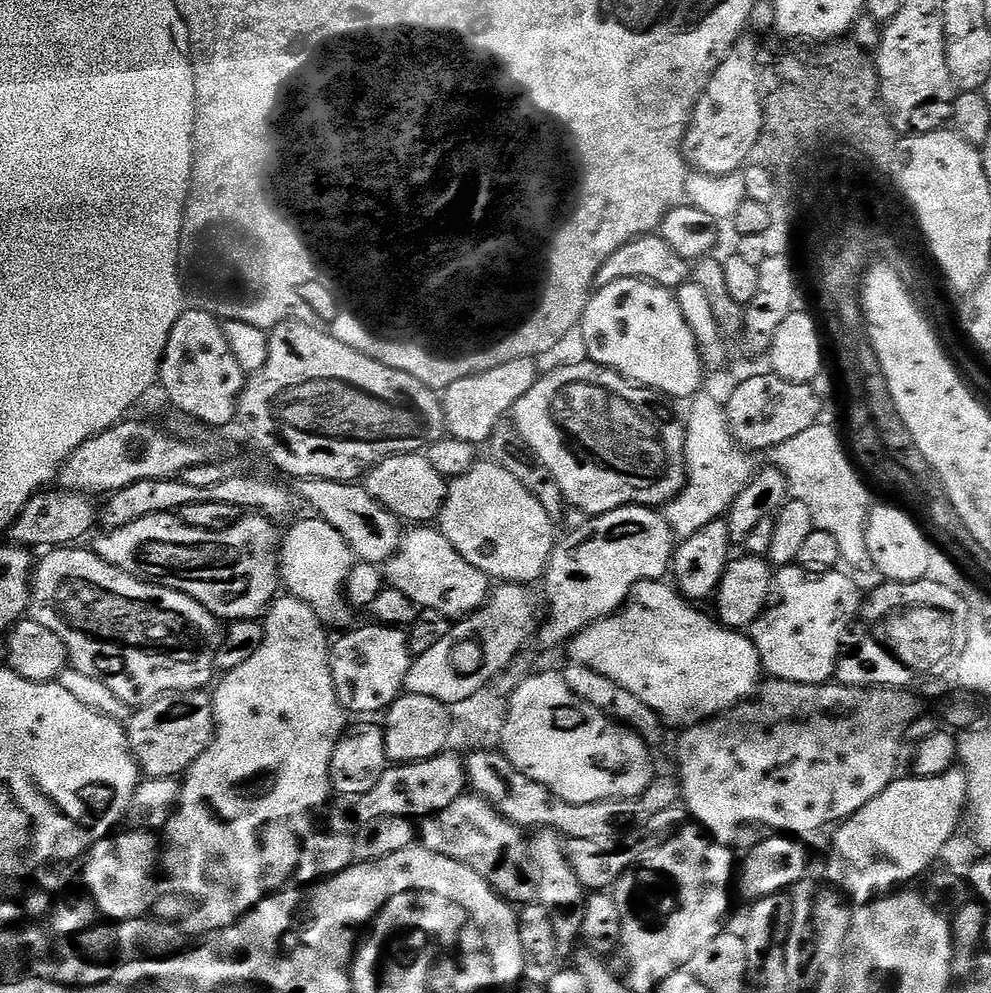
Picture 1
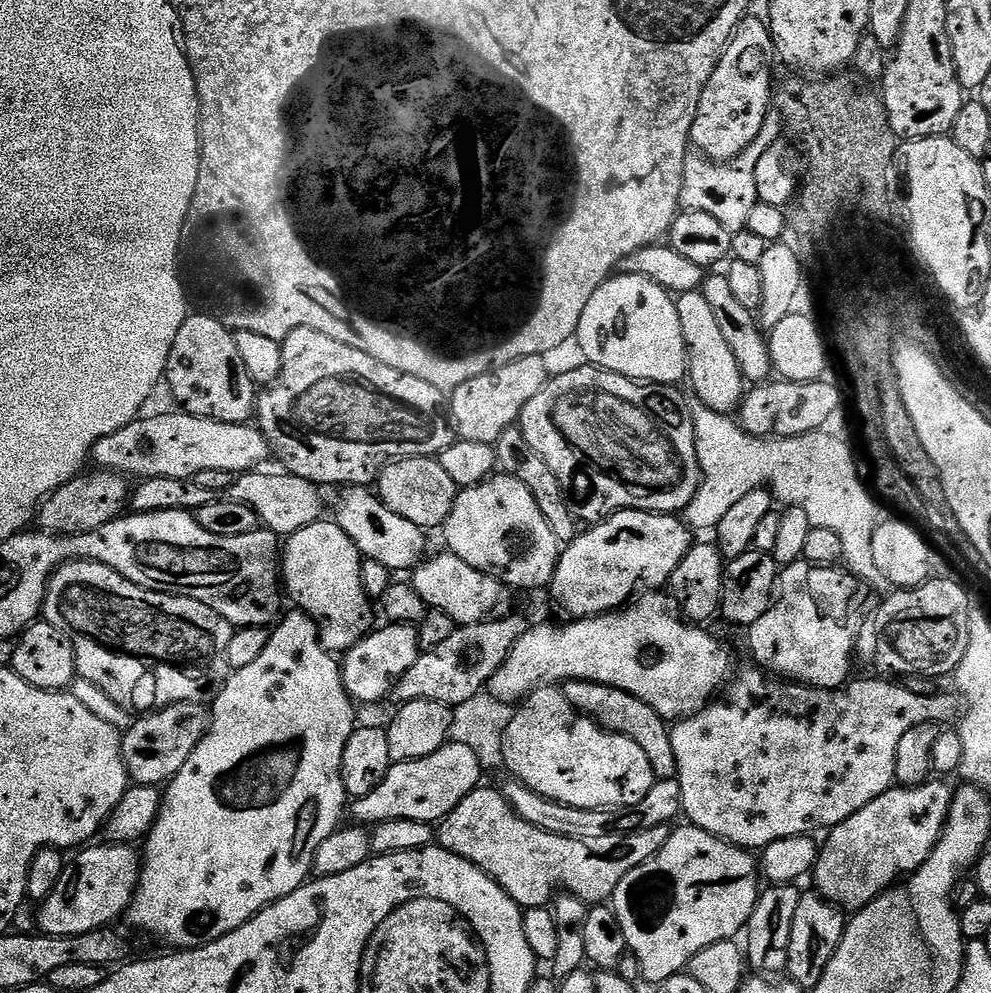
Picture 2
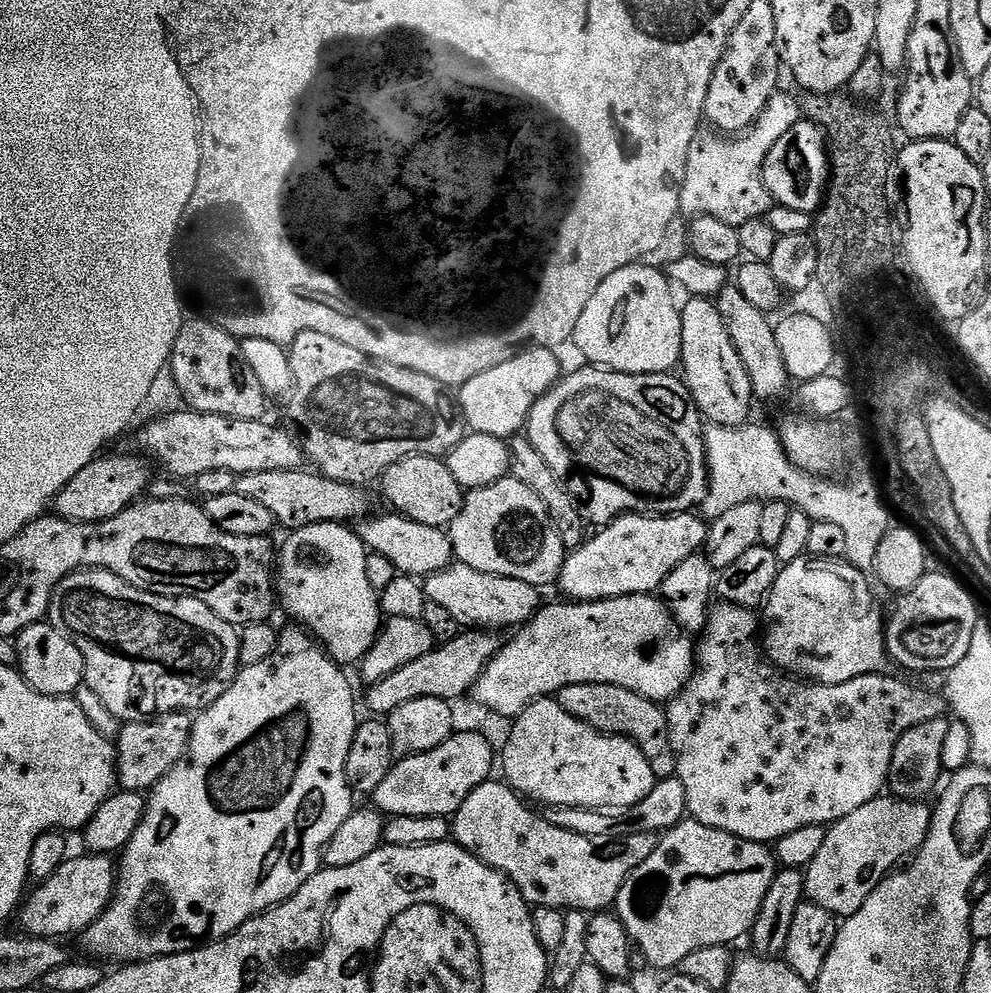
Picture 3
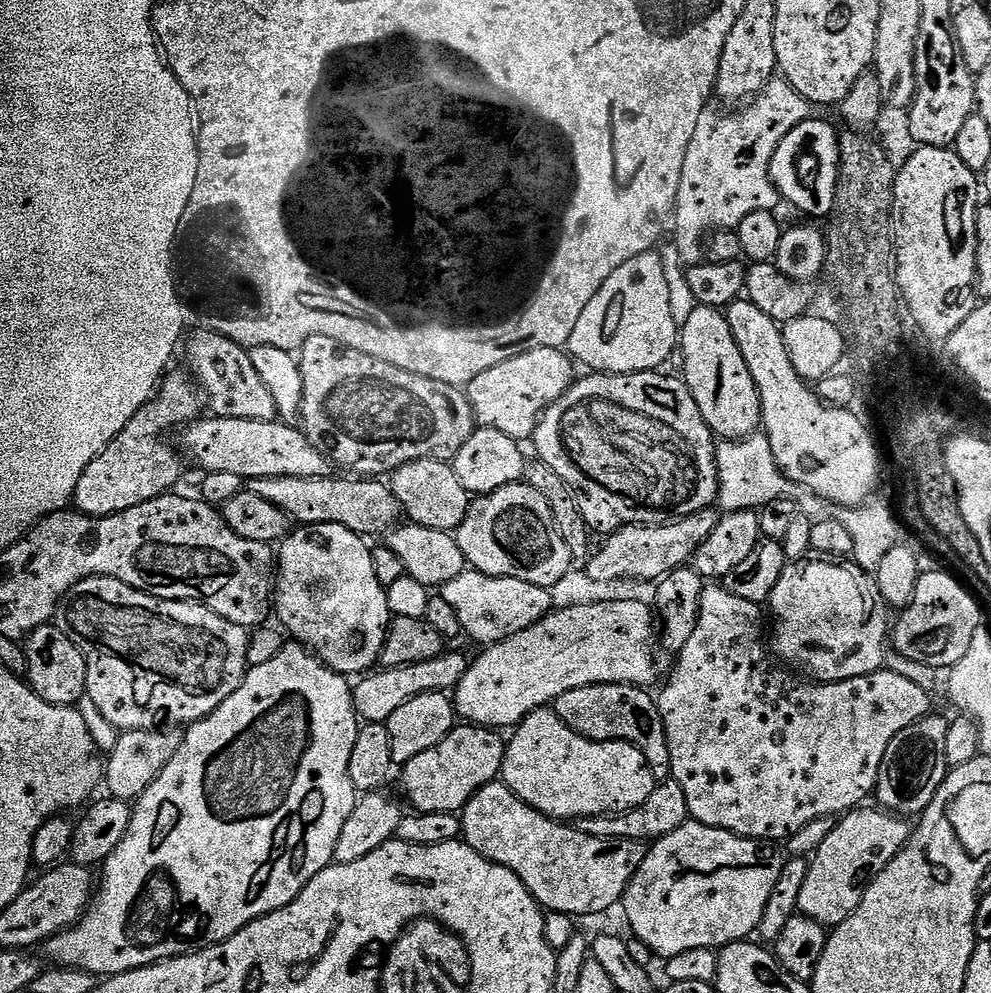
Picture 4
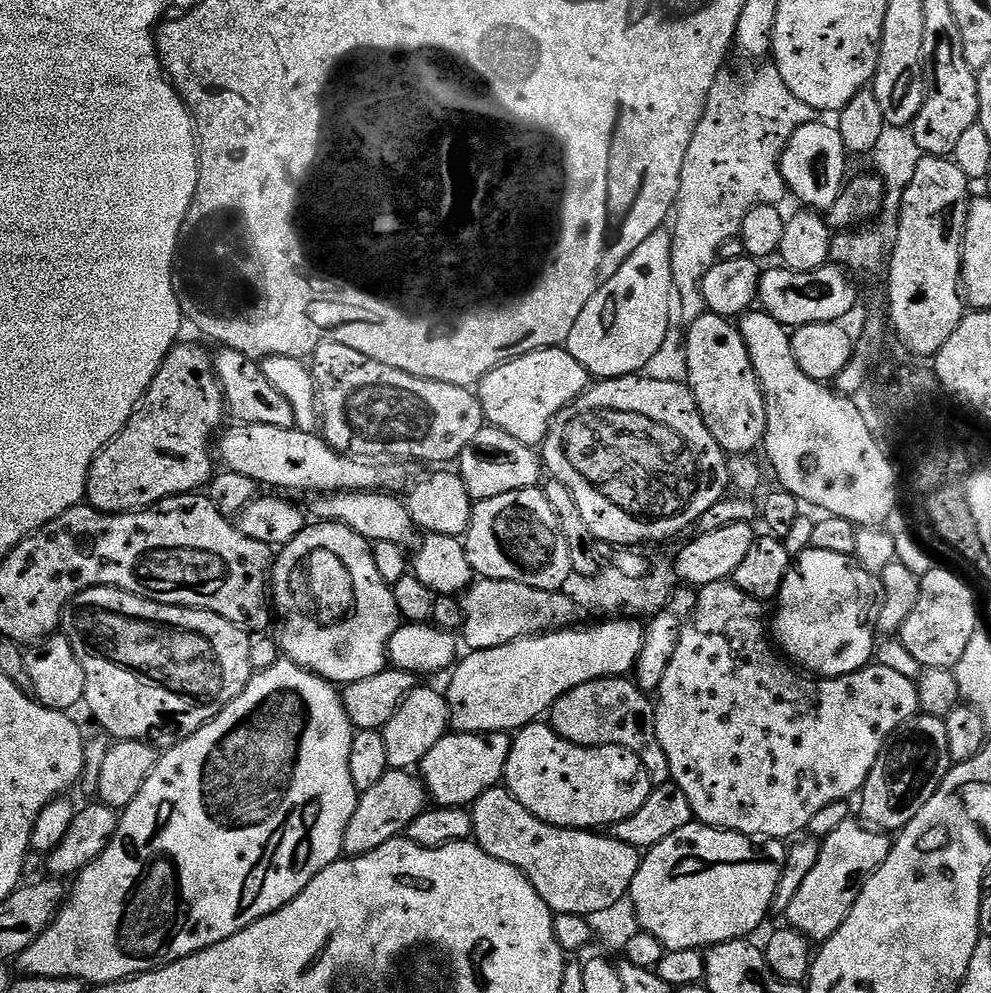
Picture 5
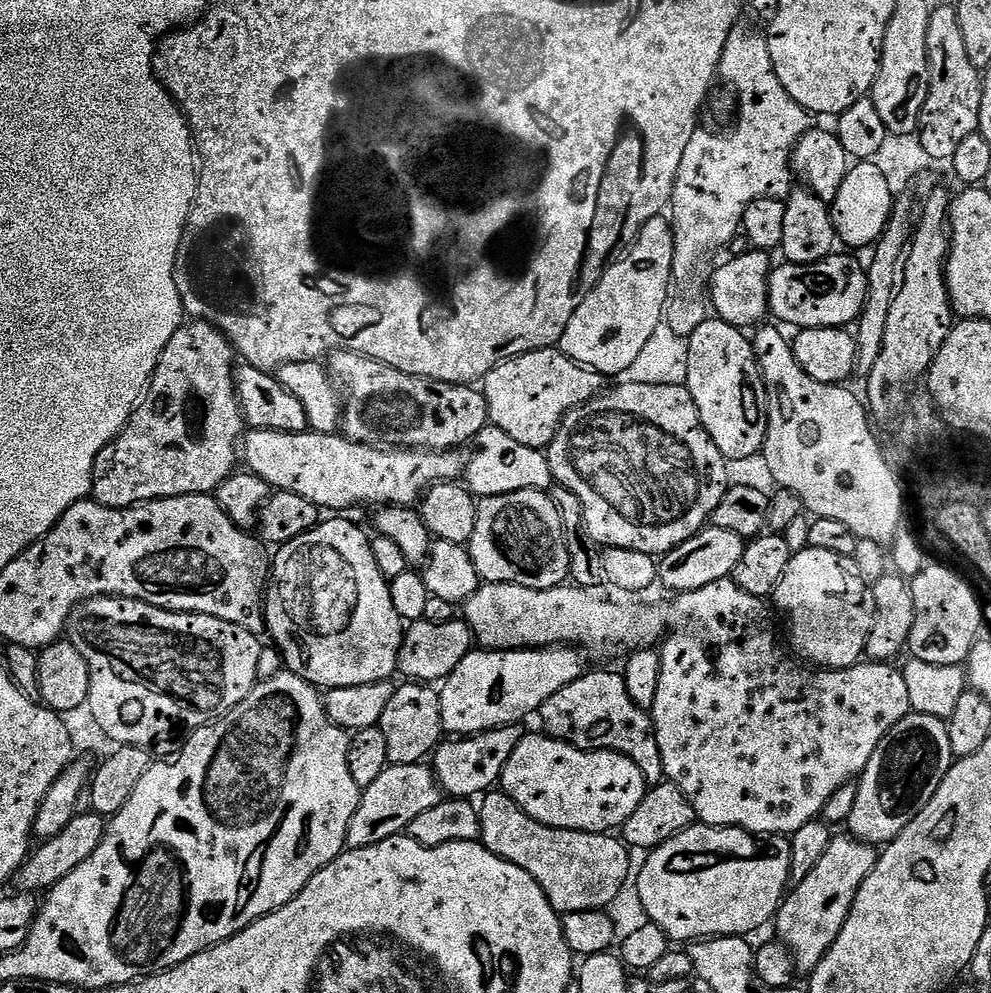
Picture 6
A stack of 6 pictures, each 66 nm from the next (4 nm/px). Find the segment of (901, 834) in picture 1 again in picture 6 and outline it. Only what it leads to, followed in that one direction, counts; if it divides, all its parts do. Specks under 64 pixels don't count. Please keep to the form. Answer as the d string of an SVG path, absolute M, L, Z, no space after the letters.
M837 835L830 846L826 846L826 854L822 854L818 866L814 866L814 870L810 870L810 874L806 874L806 878L785 895L784 903L774 917L779 943L790 949L796 971L800 974L812 973L830 946L834 946L862 882L866 882L878 859L873 845L863 844L851 835L843 835Z

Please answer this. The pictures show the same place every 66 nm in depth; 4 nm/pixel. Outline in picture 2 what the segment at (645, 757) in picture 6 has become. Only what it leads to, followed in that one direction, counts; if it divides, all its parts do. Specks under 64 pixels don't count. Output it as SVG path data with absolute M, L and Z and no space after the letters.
M569 680L562 688L566 702L574 706L582 715L596 721L608 732L617 732L642 746L646 758L650 758L650 766L654 774L662 780L673 779L676 775L676 759L669 725L646 702L634 698L617 688L611 688L589 680Z

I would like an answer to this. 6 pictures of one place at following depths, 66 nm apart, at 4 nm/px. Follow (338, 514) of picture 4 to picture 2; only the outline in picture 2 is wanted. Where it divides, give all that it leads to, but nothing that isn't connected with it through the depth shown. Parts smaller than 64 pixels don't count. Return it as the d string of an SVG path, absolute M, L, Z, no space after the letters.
M253 470L241 472L228 487L227 495L234 502L242 502L242 506L250 506L254 510L257 521L267 531L275 532L277 537L293 536L298 530L315 524L325 515L324 500L320 497L321 489L306 478L298 478L287 470L280 472L264 472Z

